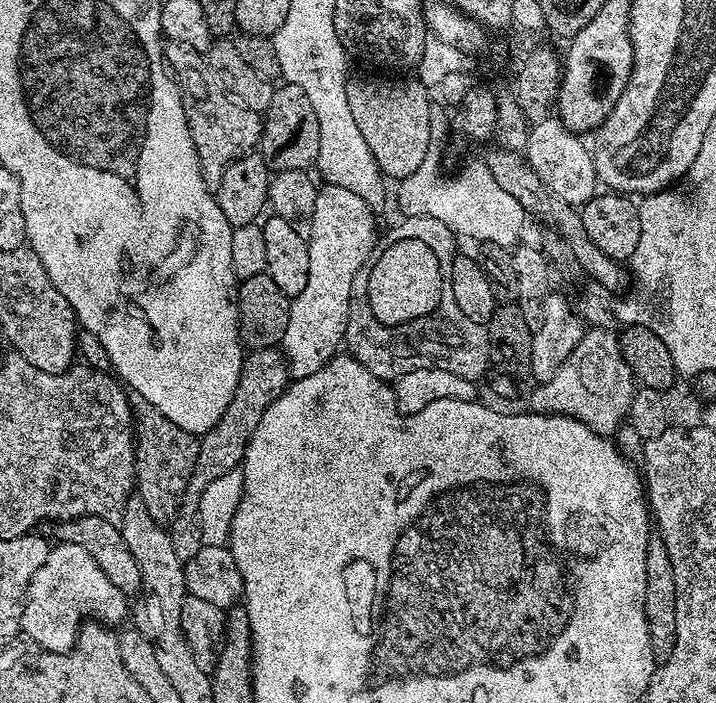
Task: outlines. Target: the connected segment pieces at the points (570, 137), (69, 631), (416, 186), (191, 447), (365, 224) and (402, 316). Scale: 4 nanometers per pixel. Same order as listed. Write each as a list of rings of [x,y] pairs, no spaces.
[[[555,115],[528,129],[528,142],[523,153],[529,166],[538,174],[540,183],[549,188],[562,202],[573,206],[582,206],[598,194],[596,167],[592,157],[593,149],[584,145],[585,137],[570,131]]]
[[[60,542],[49,551],[46,562],[38,566],[38,574],[30,582],[20,626],[27,639],[47,652],[68,652],[89,618],[104,626],[120,624],[127,612],[129,615],[129,597],[102,574],[102,566],[82,546]]]
[[[446,114],[434,122],[434,130],[430,130],[430,142],[422,164],[413,174],[405,179],[406,188],[398,204],[403,217],[432,217],[440,222],[445,222],[457,237],[469,236],[478,240],[481,245],[493,244],[494,246],[511,249],[521,243],[520,235],[524,232],[526,213],[511,194],[506,194],[502,186],[490,174],[483,159],[472,160],[456,177],[444,176],[442,170],[442,150],[448,134],[452,132],[451,117]]]
[[[133,395],[132,415],[134,417],[134,439],[136,442],[136,483],[135,491],[142,502],[146,502],[146,510],[150,510],[150,518],[165,526],[171,524],[182,498],[186,494],[186,486],[190,482],[190,474],[196,465],[200,441],[197,433],[182,430],[182,426],[174,426],[162,410],[158,410],[146,398]]]
[[[324,184],[317,191],[311,217],[324,218],[325,232],[340,236],[307,237],[310,279],[302,294],[291,297],[290,322],[286,322],[282,341],[284,359],[293,377],[309,376],[314,374],[314,370],[322,370],[322,366],[326,366],[326,362],[330,362],[345,343],[344,331],[348,325],[354,278],[378,244],[376,220],[372,216],[375,215],[371,206],[343,186]]]
[[[400,240],[400,244],[379,246],[382,250],[381,265],[370,277],[372,307],[377,317],[387,323],[408,320],[408,317],[429,315],[442,298],[442,269],[438,258],[426,242],[421,240]]]

